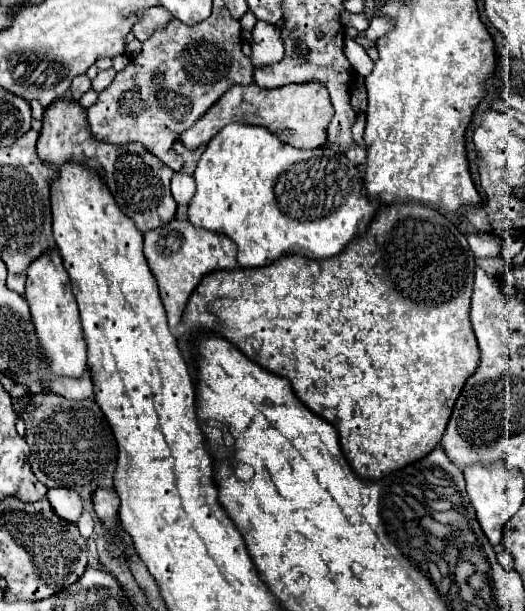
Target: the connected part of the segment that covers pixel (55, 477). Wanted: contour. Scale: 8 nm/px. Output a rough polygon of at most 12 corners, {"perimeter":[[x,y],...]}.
{"perimeter":[[25,394],[47,488],[111,488],[117,442],[93,398]]}

